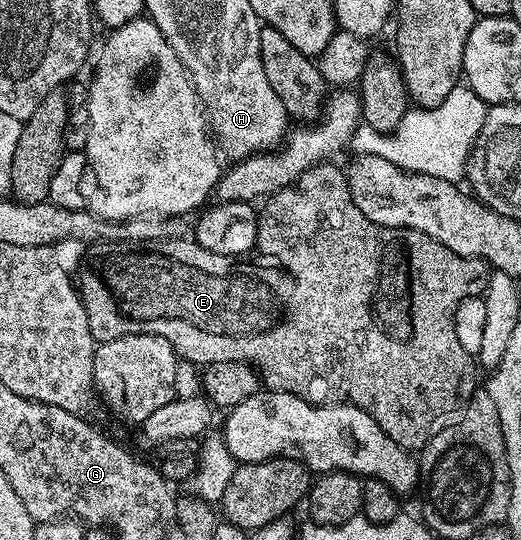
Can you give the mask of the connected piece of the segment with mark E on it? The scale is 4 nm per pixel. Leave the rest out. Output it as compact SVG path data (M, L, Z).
M331 161L318 163L301 173L297 181L293 181L288 187L282 187L264 202L267 204L259 211L257 241L250 257L209 253L209 249L205 249L191 237L151 239L147 243L96 242L84 254L83 262L77 270L79 299L85 305L85 313L89 317L91 336L99 343L126 335L156 335L169 341L169 345L183 361L192 359L199 365L229 361L250 364L258 372L266 390L284 391L312 405L348 402L352 407L359 407L371 414L381 425L381 429L385 429L385 433L393 437L393 441L397 441L397 445L415 453L428 446L433 436L443 430L448 420L462 412L472 393L477 390L476 356L468 353L462 348L461 341L457 341L457 305L461 305L461 301L465 301L465 297L470 295L482 296L487 290L487 279L493 268L483 259L461 257L461 253L453 253L453 249L447 249L445 245L441 245L441 241L417 229L382 227L369 221L369 217L365 217L365 213L361 213L361 209L357 209L357 205L351 200L351 190L347 188L344 168L334 165Z

